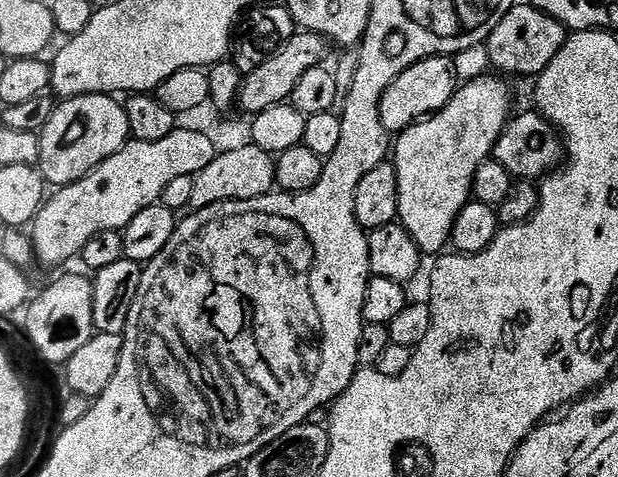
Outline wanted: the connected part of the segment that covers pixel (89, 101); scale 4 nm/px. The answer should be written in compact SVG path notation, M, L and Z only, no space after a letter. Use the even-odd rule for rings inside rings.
M79 94L60 101L52 109L39 134L37 169L44 183L68 186L81 180L97 164L109 160L131 138L129 116L124 103L110 94ZM60 105L60 106L59 106Z

